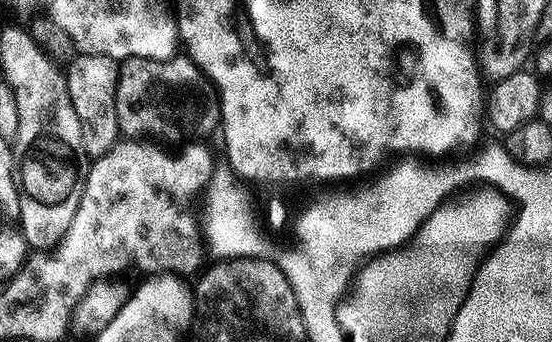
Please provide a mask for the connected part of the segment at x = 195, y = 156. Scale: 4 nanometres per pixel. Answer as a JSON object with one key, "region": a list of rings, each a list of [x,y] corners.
{"region":[[[151,140],[116,142],[112,150],[88,165],[87,176],[83,180],[81,204],[77,204],[77,212],[73,216],[73,224],[69,224],[69,232],[65,232],[62,240],[55,243],[53,252],[40,253],[36,257],[39,259],[30,263],[33,271],[75,272],[75,276],[91,276],[94,282],[119,276],[122,270],[127,270],[130,266],[135,270],[144,270],[147,273],[144,275],[147,276],[194,275],[204,265],[203,254],[205,255],[205,237],[196,206],[207,189],[211,173],[217,169],[217,162],[211,155],[210,148],[201,143],[199,140],[192,141],[182,147],[184,150],[180,154],[170,154],[169,151],[154,146],[159,144]]]}

